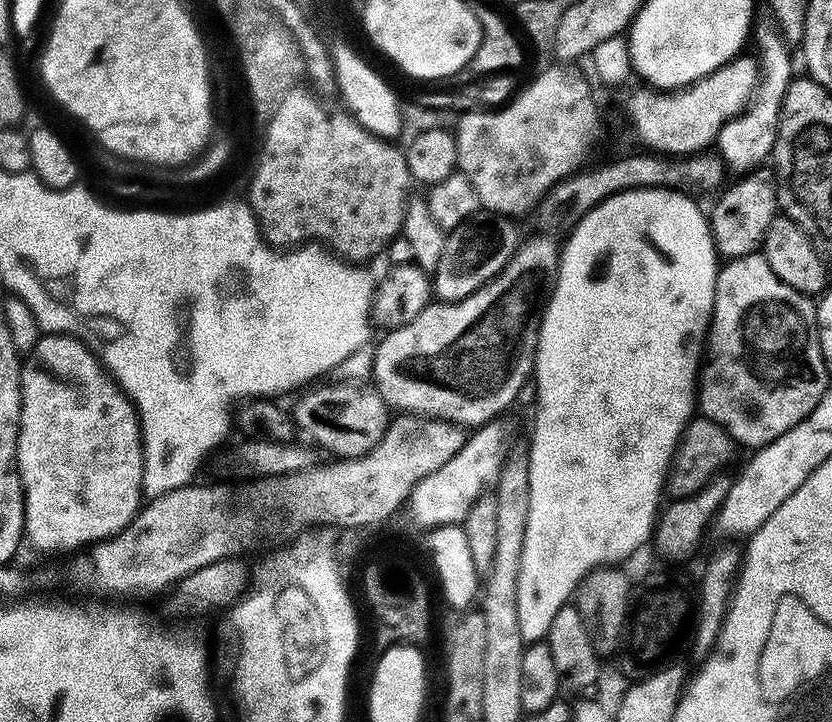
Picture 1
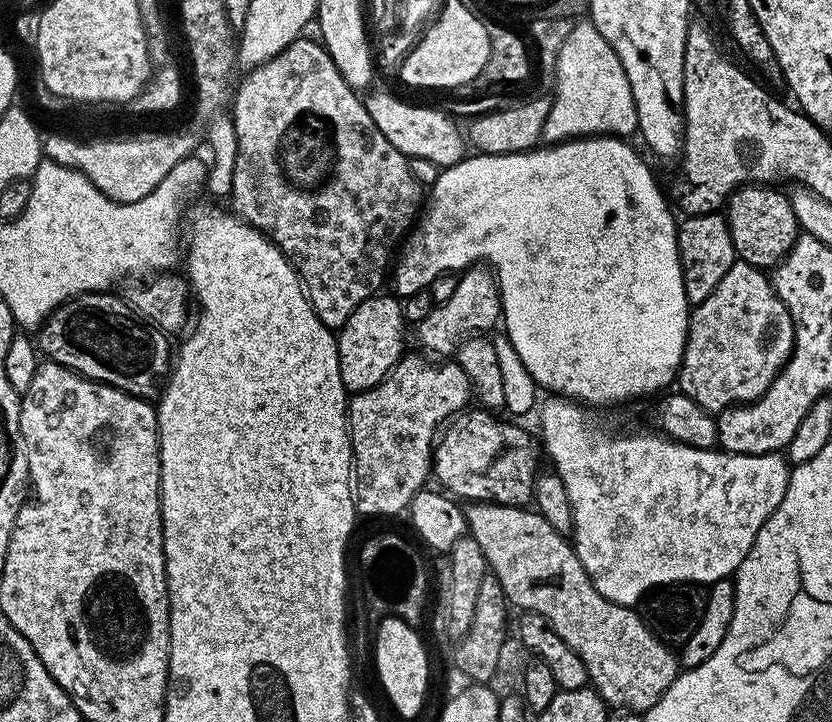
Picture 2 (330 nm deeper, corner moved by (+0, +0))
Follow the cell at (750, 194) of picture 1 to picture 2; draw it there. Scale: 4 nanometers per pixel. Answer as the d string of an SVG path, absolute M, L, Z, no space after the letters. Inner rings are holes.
M707 212L697 216L685 215L683 219L676 226L678 258L682 266L682 286L686 290L686 298L689 305L695 306L706 302L706 298L714 294L714 286L722 282L730 266L738 263L738 257L734 250L734 238L730 238L727 215Z

